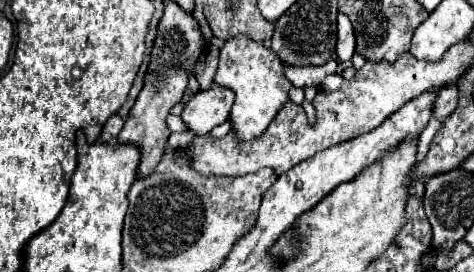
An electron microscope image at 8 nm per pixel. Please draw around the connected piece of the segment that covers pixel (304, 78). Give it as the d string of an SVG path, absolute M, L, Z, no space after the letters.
M330 60L328 64L322 66L284 66L286 78L296 86L296 88L308 88L308 86L318 86L328 74L338 72L338 62Z

